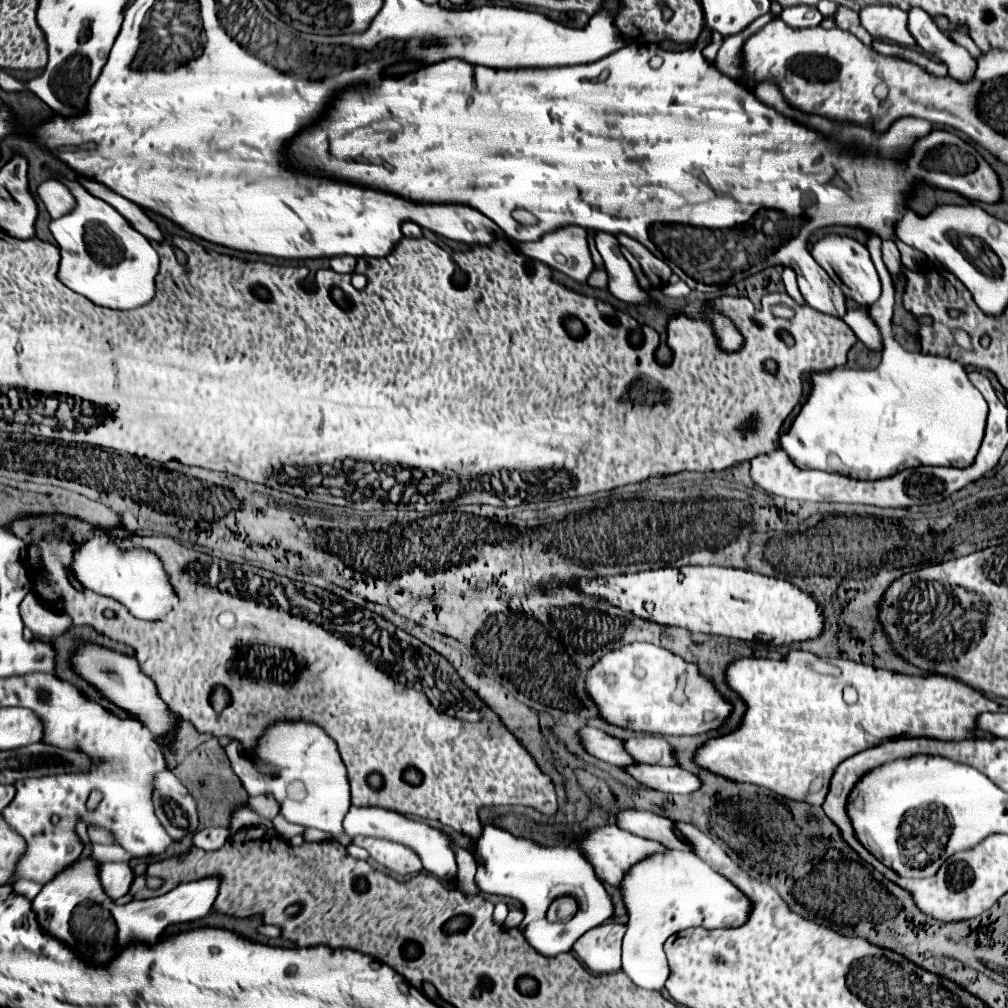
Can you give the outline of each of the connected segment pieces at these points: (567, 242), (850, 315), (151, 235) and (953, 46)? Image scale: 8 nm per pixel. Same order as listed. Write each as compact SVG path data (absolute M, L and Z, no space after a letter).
M563 226L545 234L537 242L515 244L529 258L541 260L577 282L585 282L595 268L587 244L587 232L581 226Z
M847 308L847 314L843 316L843 320L851 326L851 330L855 332L855 336L873 352L881 352L883 350L883 336L877 328L877 324L873 324L873 316L869 316L867 308Z
M55 172L55 178L69 184L69 190L73 190L73 196L77 200L73 212L49 224L61 250L61 264L57 274L59 280L73 292L95 302L97 306L133 310L147 304L155 296L155 276L159 272L159 254L149 244L149 240L163 240L159 224L141 206L117 196L117 192L105 188L93 178L77 176L77 180L91 194L79 182L69 180L59 172Z
M921 8L909 10L909 32L915 36L917 44L925 52L937 56L947 66L949 76L953 76L955 80L969 80L973 76L975 60L971 58L971 54L963 46L947 38L933 24L931 16L925 10Z

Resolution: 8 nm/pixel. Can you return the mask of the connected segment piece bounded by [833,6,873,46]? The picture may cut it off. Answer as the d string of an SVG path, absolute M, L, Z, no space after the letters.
M837 6L837 12L835 12L833 18L835 18L837 28L855 34L863 44L871 46L871 40L873 40L873 38L871 38L869 32L865 32L865 28L861 26L861 22L859 22L859 14L857 14L855 10L845 8L845 6Z

